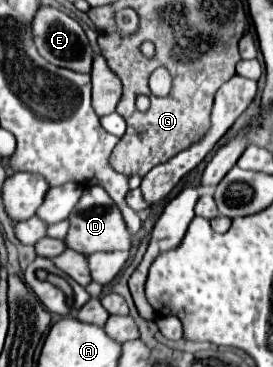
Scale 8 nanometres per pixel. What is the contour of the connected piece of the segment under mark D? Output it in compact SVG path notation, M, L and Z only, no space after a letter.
M86 187L82 193L82 199L76 203L68 221L70 221L70 229L68 229L68 235L64 237L64 243L66 247L82 255L92 255L96 251L128 251L130 249L130 233L124 225L124 219L102 187Z

